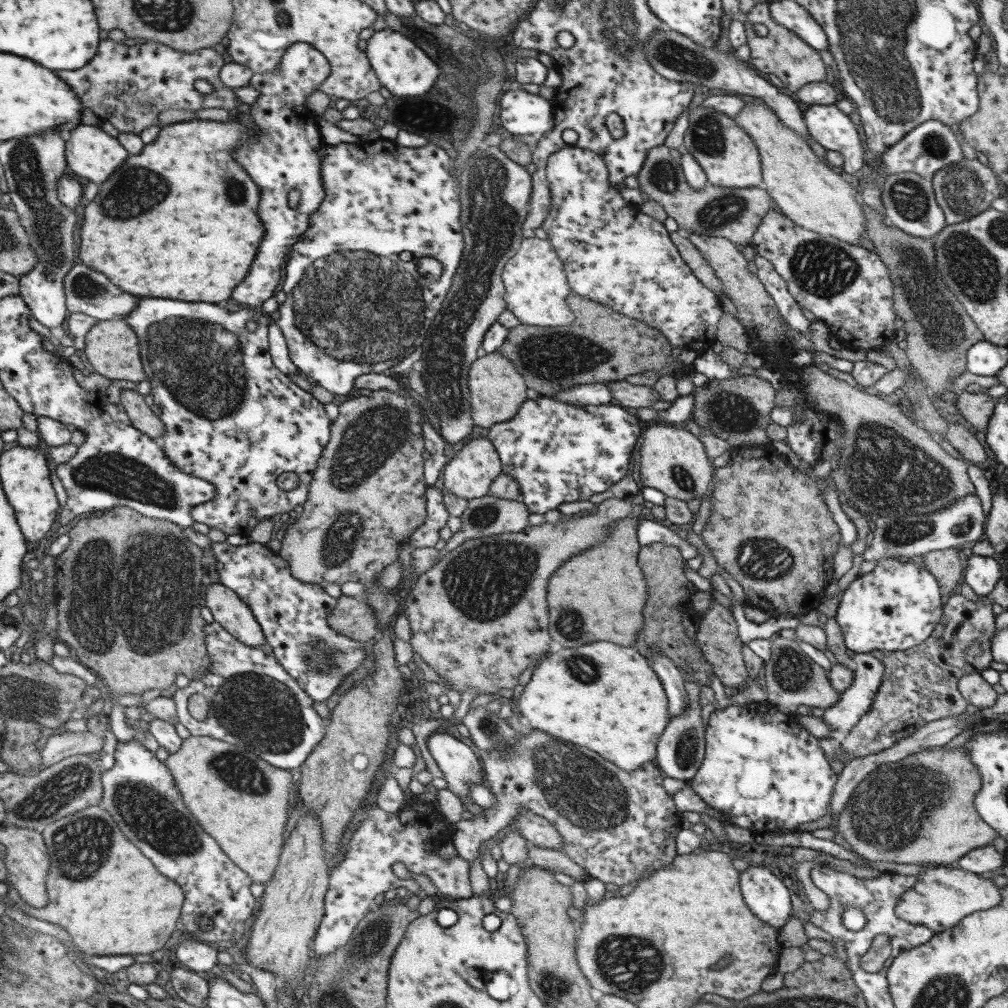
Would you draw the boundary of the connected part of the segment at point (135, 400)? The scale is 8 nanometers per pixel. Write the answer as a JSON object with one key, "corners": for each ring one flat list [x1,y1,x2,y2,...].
{"corners":[[120,389,116,399,118,404,123,407,131,426,152,439,162,436,164,433,163,424,143,401,142,395,132,389]]}

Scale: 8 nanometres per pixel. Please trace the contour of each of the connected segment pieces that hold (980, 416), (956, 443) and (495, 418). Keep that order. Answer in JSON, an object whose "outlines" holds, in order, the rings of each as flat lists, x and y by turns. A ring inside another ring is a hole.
{"outlines":[[[983,389,979,393,961,391,956,396,958,413,971,424,972,428,979,431,986,429,995,404,996,399,987,395]],[[947,424,945,431,947,439,951,440,951,448,954,448,965,462,971,465,985,467,986,454,983,446,975,439,970,430,959,424]],[[498,351,485,353,470,364,467,373,470,396,470,417,475,426,489,428,492,424,509,420,526,399,524,380,514,369,514,364]]]}

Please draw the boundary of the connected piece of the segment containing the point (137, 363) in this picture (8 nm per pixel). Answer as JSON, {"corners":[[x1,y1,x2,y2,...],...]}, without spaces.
{"corners":[[123,320,97,321,85,333,83,351,97,374,101,374,111,381,129,380,129,382,137,383,146,379,137,344,139,342,137,342,135,332,131,332,131,328,127,328,127,324,123,324]]}

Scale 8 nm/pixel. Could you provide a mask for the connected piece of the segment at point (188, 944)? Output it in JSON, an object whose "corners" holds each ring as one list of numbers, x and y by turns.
{"corners":[[194,939,181,941,175,948,175,958,180,965,195,973,208,973,217,964,217,954,217,949]]}

